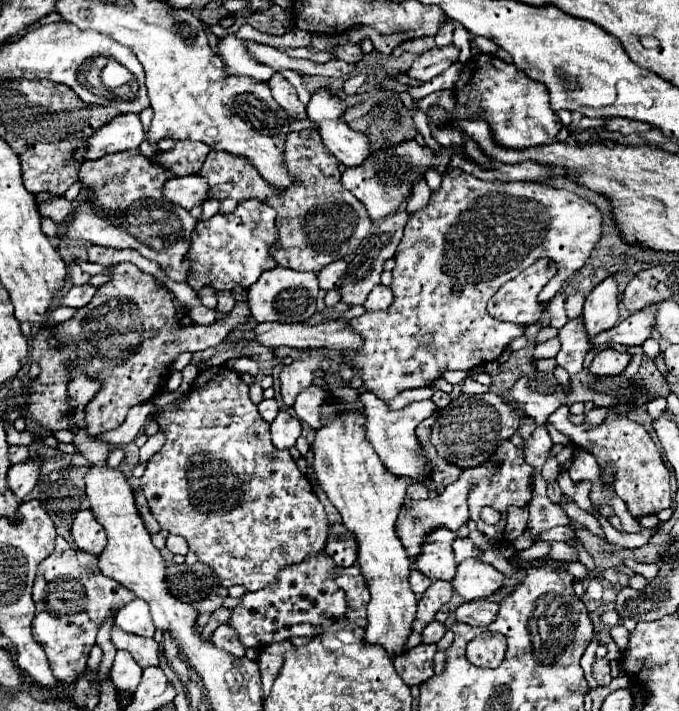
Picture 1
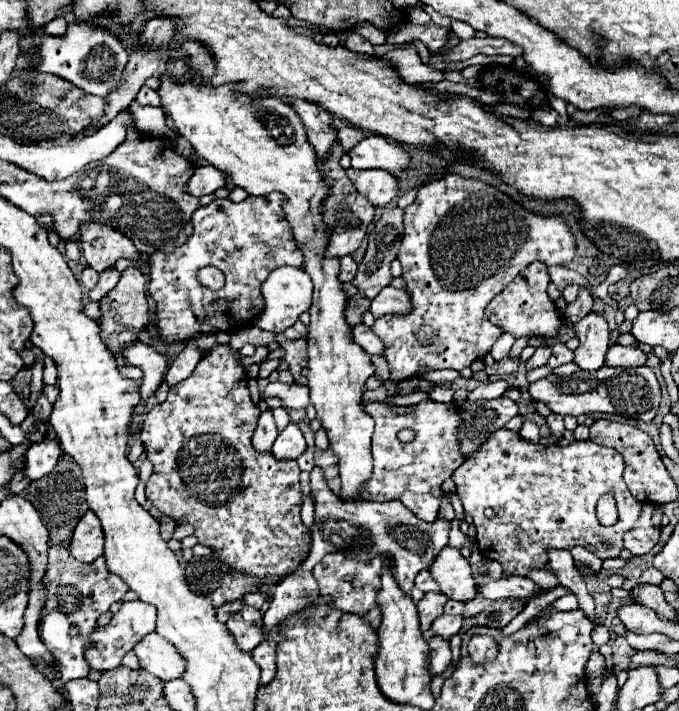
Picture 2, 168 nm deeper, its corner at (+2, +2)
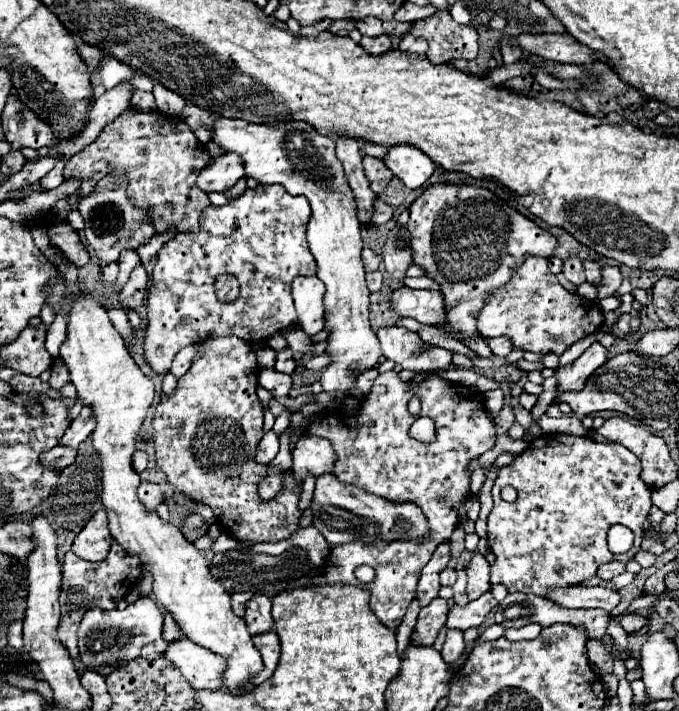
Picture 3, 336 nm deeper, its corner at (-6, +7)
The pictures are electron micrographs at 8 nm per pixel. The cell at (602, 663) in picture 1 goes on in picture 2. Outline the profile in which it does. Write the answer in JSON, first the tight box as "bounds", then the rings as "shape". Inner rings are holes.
{"bounds":[586,650,606,678],"shape":[[[594,650],[592,654],[590,654],[590,660],[588,660],[588,664],[586,664],[586,676],[588,678],[596,678],[596,676],[602,676],[602,674],[606,674],[606,658],[598,652],[598,650]]]}

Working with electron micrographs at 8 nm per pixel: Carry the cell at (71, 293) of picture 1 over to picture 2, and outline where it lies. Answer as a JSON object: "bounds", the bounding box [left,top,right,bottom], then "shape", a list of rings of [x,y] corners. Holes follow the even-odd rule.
{"bounds":[90,266,120,300],"shape":[[[112,266],[112,268],[108,268],[108,270],[104,270],[102,274],[100,274],[100,280],[98,280],[98,284],[96,284],[96,288],[94,290],[90,290],[90,300],[100,300],[100,298],[104,298],[116,284],[118,284],[118,280],[120,280],[120,272]]]}

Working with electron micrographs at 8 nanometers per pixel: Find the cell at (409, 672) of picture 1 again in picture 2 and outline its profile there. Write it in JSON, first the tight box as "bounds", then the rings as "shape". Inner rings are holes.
{"bounds":[428,636,452,674],"shape":[[[434,636],[428,644],[430,644],[430,658],[432,658],[430,670],[432,670],[432,674],[442,674],[452,662],[450,644],[446,638],[438,638],[438,636]]]}

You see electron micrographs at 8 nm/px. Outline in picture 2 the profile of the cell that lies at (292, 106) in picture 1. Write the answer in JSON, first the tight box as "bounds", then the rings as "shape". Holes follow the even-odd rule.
{"bounds":[292,100,338,158],"shape":[[[294,100],[292,108],[302,118],[304,126],[308,128],[308,140],[316,148],[320,158],[328,158],[328,150],[332,142],[338,140],[338,128],[334,128],[334,116],[328,114],[318,104],[310,104],[306,100]]]}

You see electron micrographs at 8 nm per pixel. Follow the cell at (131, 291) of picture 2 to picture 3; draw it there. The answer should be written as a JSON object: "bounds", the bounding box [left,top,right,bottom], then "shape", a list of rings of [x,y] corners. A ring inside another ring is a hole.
{"bounds":[118,265,148,311],"shape":[[[138,265],[138,267],[130,273],[128,283],[124,285],[124,289],[122,289],[120,295],[118,295],[124,311],[138,311],[138,309],[144,305],[146,283],[148,283],[146,269],[144,269],[142,265]]]}

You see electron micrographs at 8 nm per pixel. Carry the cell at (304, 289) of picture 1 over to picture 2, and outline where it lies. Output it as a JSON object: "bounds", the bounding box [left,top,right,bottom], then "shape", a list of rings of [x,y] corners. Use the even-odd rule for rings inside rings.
{"bounds":[256,266,312,332],"shape":[[[282,266],[274,270],[268,280],[262,284],[262,296],[266,302],[264,312],[256,318],[256,326],[260,330],[270,330],[270,332],[284,332],[286,328],[294,326],[300,314],[304,314],[312,306],[312,280],[302,268],[292,268],[292,266]]]}

